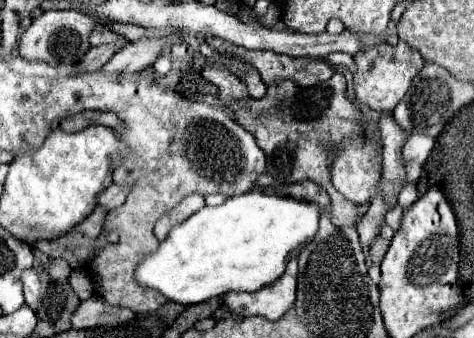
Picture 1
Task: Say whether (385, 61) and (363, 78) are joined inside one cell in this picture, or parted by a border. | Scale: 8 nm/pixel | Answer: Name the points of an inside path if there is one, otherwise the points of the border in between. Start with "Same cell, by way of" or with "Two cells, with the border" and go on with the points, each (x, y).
Same cell, by way of (368, 76)

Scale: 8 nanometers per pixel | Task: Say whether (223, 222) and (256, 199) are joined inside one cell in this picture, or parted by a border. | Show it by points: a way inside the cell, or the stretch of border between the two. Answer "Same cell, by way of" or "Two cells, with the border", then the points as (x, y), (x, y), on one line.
Same cell, by way of (239, 209)

